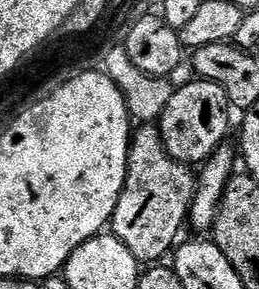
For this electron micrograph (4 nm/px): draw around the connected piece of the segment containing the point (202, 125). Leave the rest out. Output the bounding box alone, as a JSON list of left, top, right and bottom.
[158,78,232,166]

